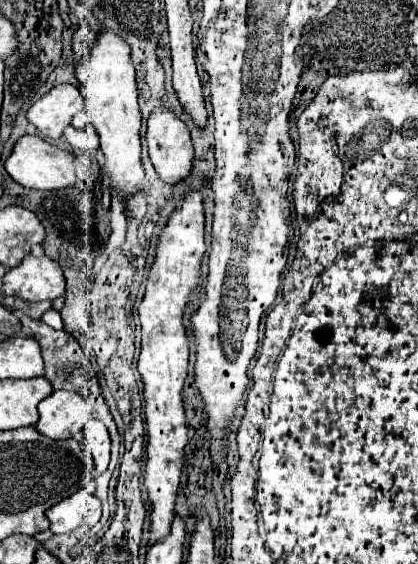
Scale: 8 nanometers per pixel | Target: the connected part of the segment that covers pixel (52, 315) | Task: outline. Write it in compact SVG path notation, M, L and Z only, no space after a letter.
M49 309L49 311L41 317L41 321L43 321L43 323L47 323L49 327L53 327L53 329L63 329L61 315L59 315L59 311L55 311L55 309Z

